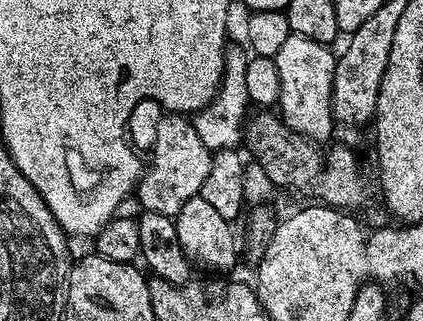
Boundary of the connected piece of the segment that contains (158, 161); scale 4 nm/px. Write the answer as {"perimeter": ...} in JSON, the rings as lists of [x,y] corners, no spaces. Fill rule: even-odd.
{"perimeter":[[[165,114],[165,117],[158,122],[157,133],[153,136],[153,157],[147,160],[147,167],[142,171],[140,180],[137,181],[135,200],[137,196],[138,202],[142,204],[140,207],[144,211],[177,217],[183,204],[200,193],[203,178],[207,178],[207,170],[211,170],[212,161],[211,152],[203,144],[190,121],[181,114]]]}

